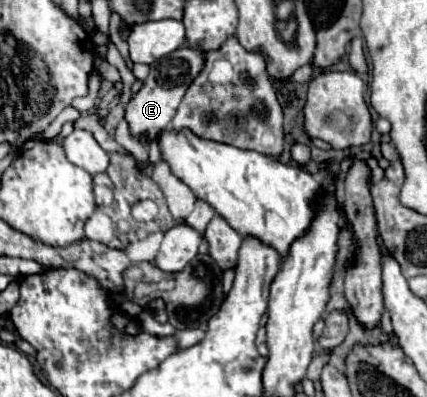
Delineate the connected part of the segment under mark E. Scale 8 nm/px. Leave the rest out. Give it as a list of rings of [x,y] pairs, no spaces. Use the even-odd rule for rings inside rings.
[[[188,46],[178,48],[170,56],[164,56],[162,60],[156,60],[150,66],[150,76],[144,80],[144,86],[126,106],[126,120],[130,124],[130,134],[134,138],[146,134],[148,140],[154,140],[158,132],[166,130],[178,110],[184,92],[188,90],[188,86],[200,74],[202,68],[204,68],[204,52]]]

